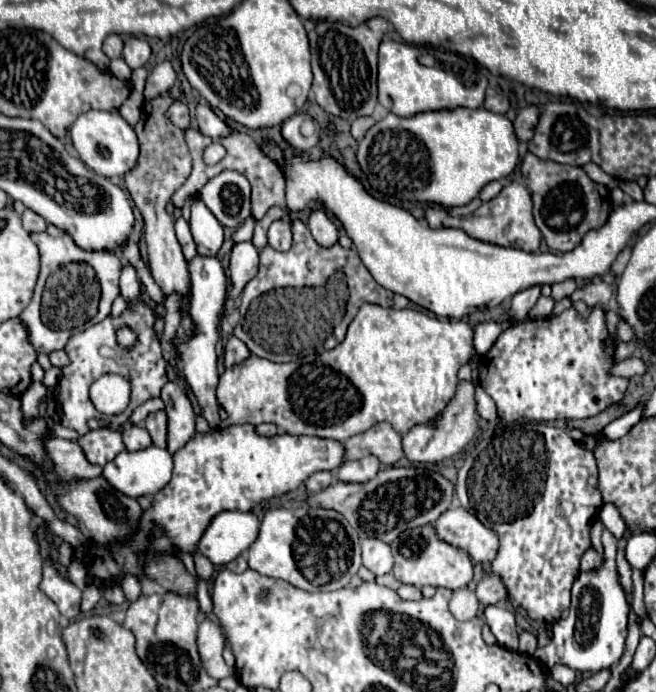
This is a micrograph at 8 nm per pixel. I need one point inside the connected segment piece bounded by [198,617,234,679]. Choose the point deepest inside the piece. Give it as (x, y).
(210, 639)

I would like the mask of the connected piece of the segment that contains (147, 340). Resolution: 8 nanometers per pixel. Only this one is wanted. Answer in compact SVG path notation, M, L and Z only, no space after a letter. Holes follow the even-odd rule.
M138 301L138 305L128 305L128 309L118 317L106 317L102 323L74 335L68 343L66 343L66 353L70 357L70 365L62 369L62 377L58 381L60 385L60 395L56 397L56 403L60 407L60 415L62 415L62 425L64 427L72 427L76 429L80 435L88 433L88 421L90 419L104 419L110 423L112 429L118 429L128 417L122 415L104 415L100 411L96 411L96 407L92 407L92 401L88 397L88 389L90 385L100 379L106 373L118 373L124 379L130 381L132 385L132 397L130 397L130 413L142 405L146 399L152 397L160 397L160 389L164 387L166 379L166 361L162 357L160 351L160 343L158 337L154 333L154 315L152 311ZM118 327L128 327L136 331L136 343L128 349L122 347L116 339L116 329Z

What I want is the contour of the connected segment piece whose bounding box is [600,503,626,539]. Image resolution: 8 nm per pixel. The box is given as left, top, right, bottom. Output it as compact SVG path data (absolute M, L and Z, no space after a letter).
M606 503L600 511L600 521L604 523L604 527L608 531L612 531L618 539L624 535L626 531L626 523L624 519L620 519L620 511L616 511L616 507L612 507L612 503Z

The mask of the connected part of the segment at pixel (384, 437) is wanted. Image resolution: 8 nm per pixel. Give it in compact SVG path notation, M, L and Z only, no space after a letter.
M376 423L368 431L360 435L352 435L350 439L342 441L344 461L374 455L382 465L390 467L398 459L402 459L400 439L402 437L388 423Z

